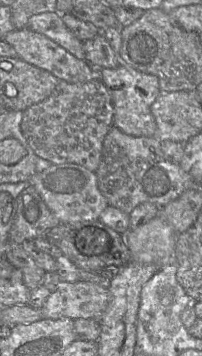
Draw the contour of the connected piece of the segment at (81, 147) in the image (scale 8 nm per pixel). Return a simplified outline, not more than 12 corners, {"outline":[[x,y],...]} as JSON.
{"outline":[[98,78],[60,80],[21,132],[52,164],[95,172],[113,126]]}

